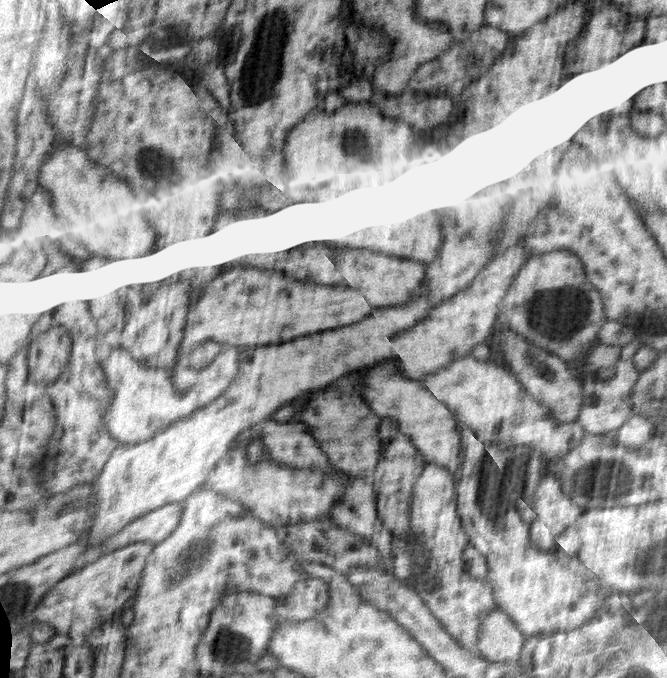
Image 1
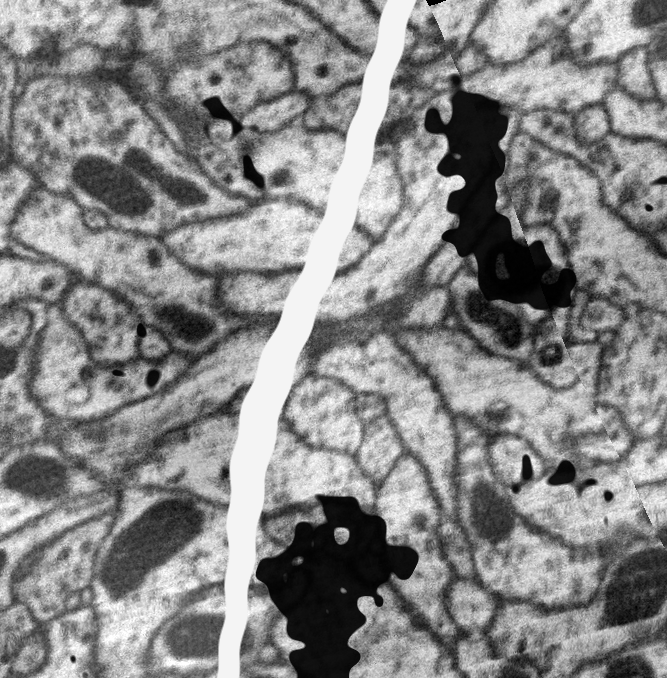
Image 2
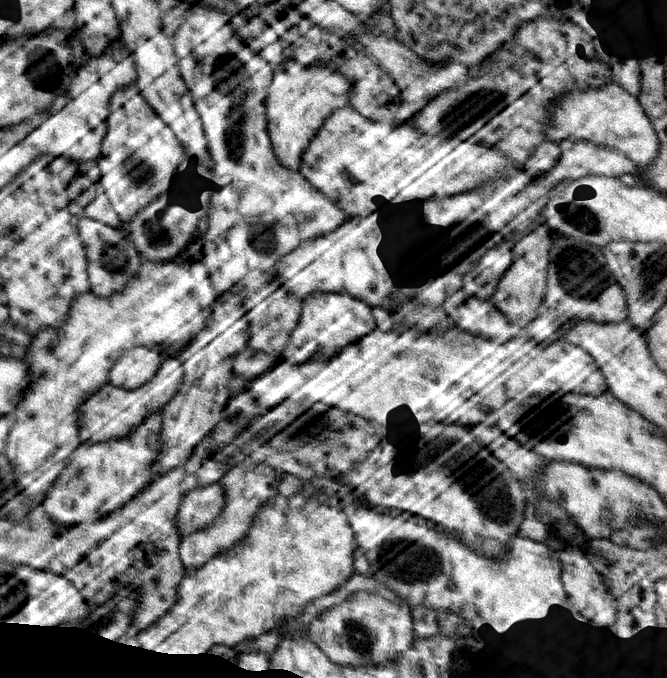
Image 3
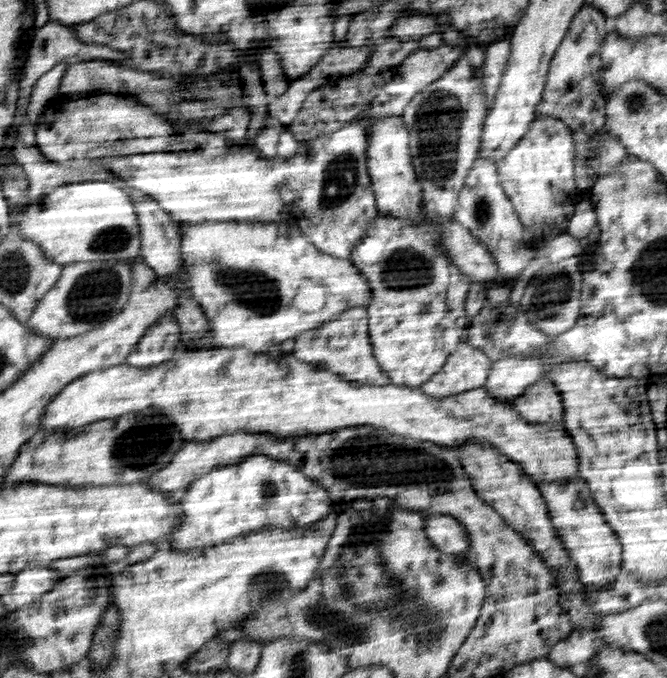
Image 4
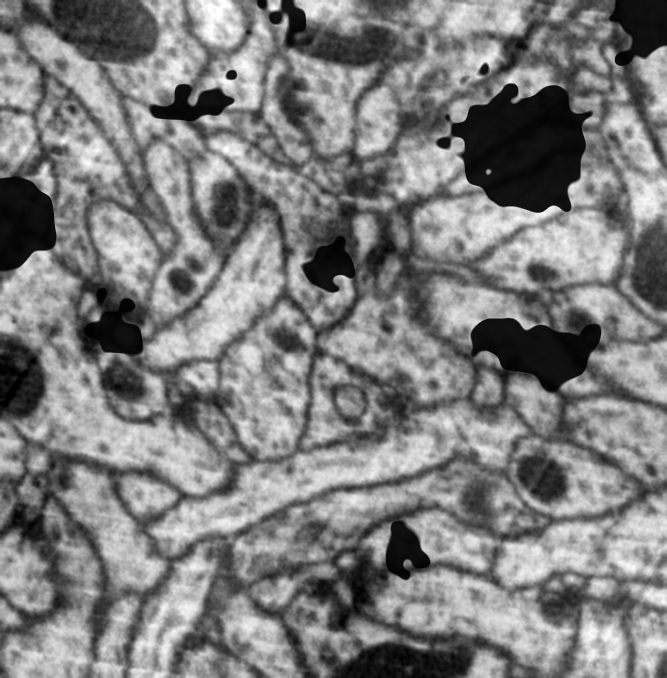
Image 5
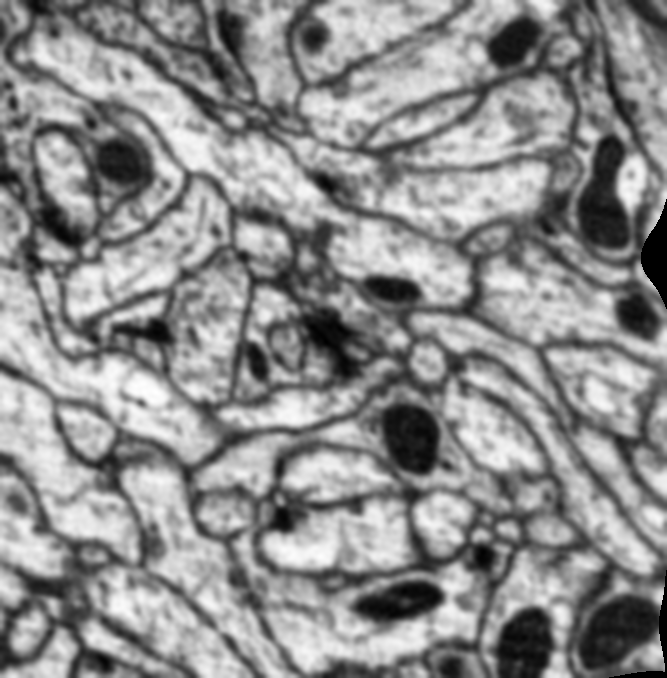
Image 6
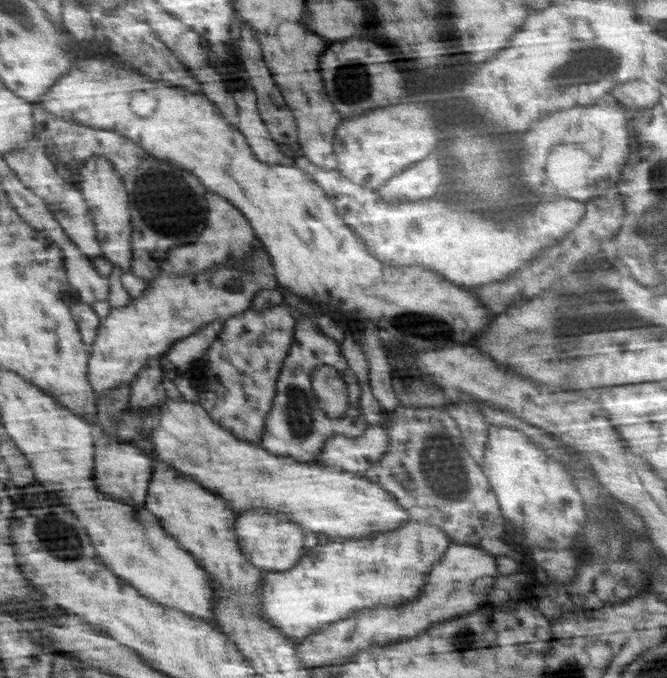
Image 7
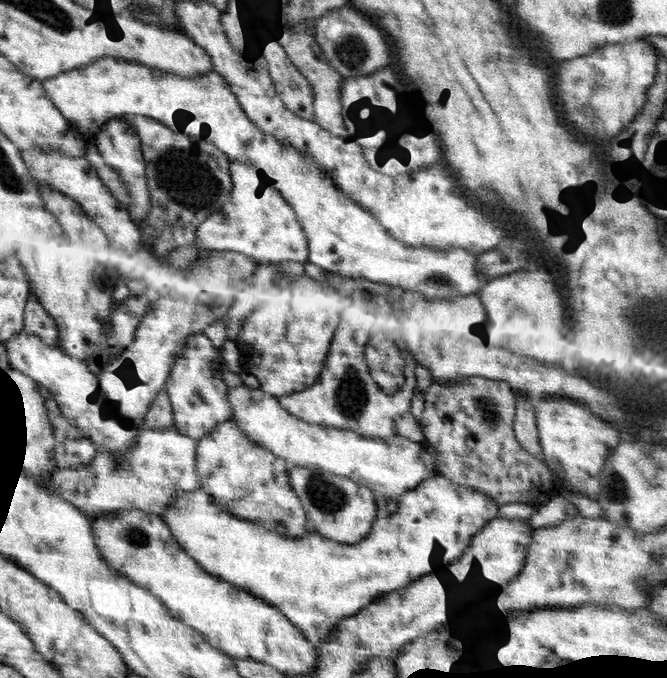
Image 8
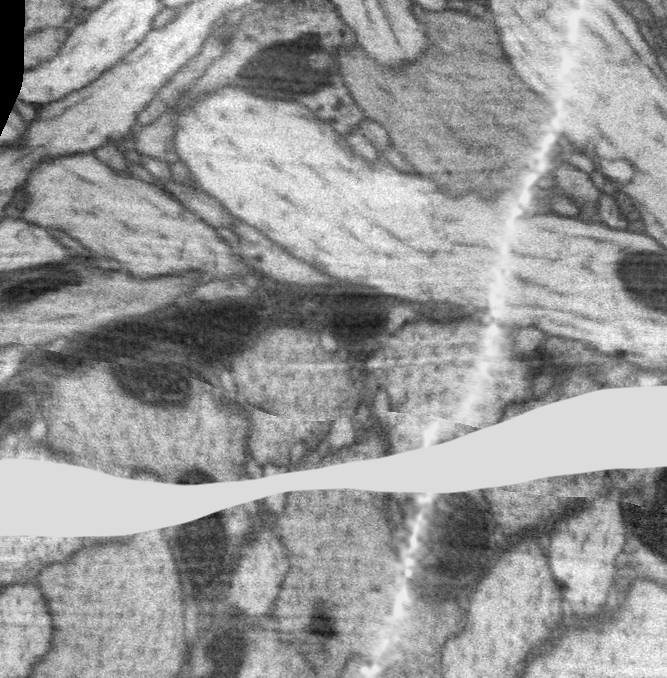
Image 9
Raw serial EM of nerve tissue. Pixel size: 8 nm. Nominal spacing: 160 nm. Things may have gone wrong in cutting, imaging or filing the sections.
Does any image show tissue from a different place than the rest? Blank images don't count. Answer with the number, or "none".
9

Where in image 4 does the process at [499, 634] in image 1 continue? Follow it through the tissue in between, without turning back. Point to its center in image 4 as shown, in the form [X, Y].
[444, 533]

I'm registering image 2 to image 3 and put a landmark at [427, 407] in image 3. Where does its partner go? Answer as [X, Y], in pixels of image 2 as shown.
[194, 479]

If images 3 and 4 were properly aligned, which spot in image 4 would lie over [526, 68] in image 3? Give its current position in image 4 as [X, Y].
[149, 92]

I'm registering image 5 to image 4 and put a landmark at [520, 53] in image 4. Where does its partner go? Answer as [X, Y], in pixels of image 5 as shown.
[132, 136]

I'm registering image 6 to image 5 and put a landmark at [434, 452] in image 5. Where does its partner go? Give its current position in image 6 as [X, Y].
[374, 395]

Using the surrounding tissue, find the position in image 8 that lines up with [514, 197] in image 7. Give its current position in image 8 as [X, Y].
[533, 153]

